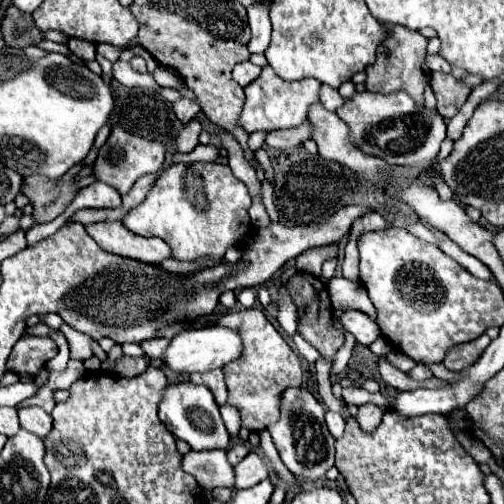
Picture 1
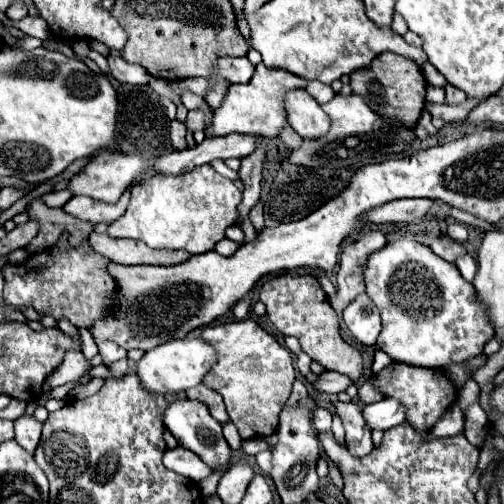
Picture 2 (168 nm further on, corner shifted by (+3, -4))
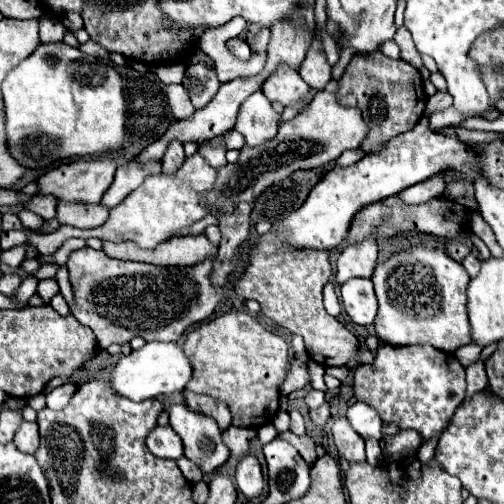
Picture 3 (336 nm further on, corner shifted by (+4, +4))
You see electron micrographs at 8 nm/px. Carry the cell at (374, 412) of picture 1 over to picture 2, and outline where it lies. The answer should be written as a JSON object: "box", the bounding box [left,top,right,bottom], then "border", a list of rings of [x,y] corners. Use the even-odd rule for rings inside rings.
{"box":[335,402,373,456],"border":[[[335,402],[335,410],[339,418],[343,420],[345,426],[345,442],[353,456],[365,456],[373,450],[373,440],[371,440],[371,430],[365,424],[363,418],[363,408],[355,402]]]}

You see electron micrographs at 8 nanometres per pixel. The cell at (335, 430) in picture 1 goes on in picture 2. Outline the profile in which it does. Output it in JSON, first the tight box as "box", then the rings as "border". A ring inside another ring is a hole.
{"box":[313,408,331,432],"border":[[[317,408],[313,412],[313,426],[319,432],[329,432],[331,430],[331,412],[325,410],[325,408]]]}

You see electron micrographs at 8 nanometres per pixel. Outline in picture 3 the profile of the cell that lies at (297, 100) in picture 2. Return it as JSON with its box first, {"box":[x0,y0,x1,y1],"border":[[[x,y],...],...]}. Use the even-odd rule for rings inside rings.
{"box":[262,64,308,106],"border":[[[280,64],[262,84],[262,92],[270,102],[280,102],[284,106],[300,104],[308,92],[308,84],[302,80],[298,70],[288,64]]]}

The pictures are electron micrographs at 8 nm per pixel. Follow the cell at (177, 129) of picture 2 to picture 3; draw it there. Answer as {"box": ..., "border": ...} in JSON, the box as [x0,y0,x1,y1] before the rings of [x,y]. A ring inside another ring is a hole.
{"box":[162,142,184,174],"border":[[[172,142],[162,158],[162,174],[174,174],[184,164],[184,148],[180,142]]]}

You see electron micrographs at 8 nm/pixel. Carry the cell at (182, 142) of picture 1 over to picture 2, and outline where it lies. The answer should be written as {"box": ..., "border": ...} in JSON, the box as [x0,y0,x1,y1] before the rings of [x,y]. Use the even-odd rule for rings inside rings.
{"box":[187,112,205,132],"border":[[[189,112],[187,114],[187,130],[189,132],[199,132],[199,130],[203,130],[205,126],[205,118],[203,118],[203,112]]]}

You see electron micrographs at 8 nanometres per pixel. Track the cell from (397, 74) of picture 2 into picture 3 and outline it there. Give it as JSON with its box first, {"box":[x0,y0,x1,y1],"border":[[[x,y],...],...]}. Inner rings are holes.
{"box":[336,54,428,154],"border":[[[374,54],[372,58],[354,56],[344,70],[344,76],[338,80],[336,98],[342,106],[354,106],[362,112],[364,122],[368,124],[368,134],[360,144],[360,150],[366,154],[380,152],[388,140],[408,132],[424,114],[428,96],[424,94],[420,72],[404,60],[388,60],[384,54]]]}

